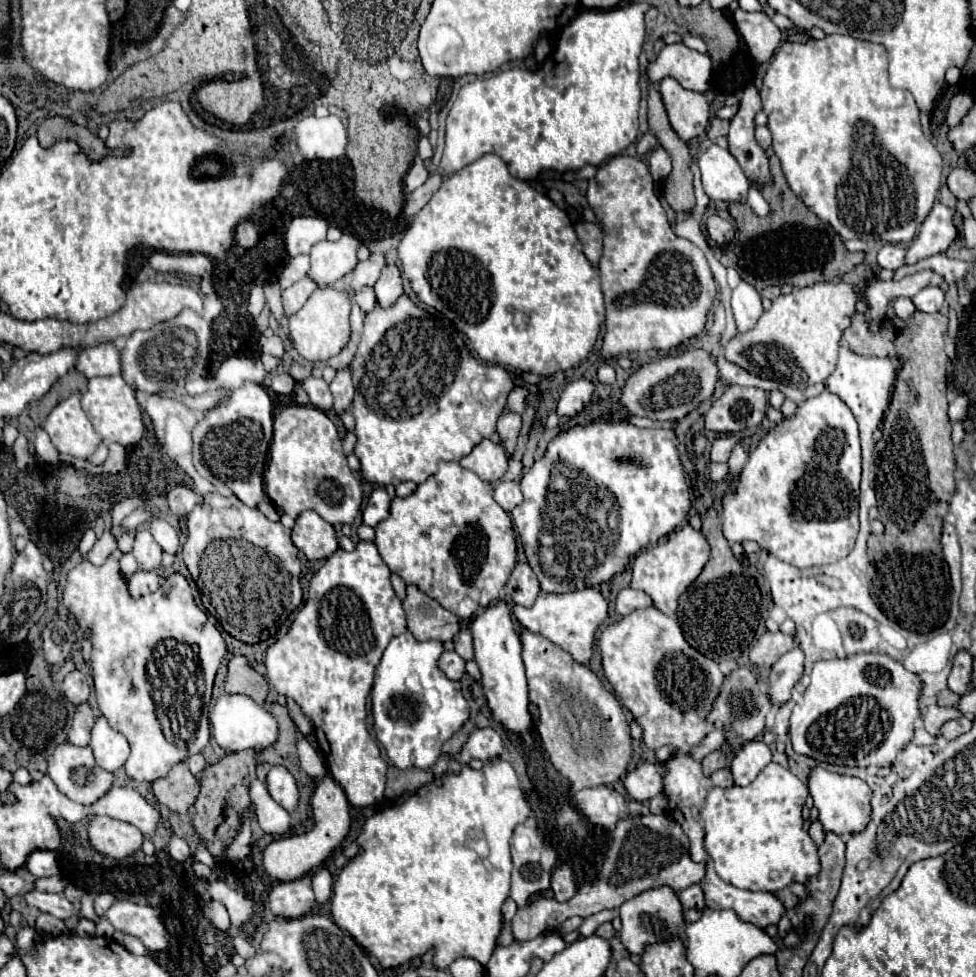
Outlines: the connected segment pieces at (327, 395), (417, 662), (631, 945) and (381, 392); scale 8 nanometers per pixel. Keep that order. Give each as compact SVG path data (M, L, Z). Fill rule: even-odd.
M308 377L304 383L302 383L304 391L308 393L310 397L310 403L322 411L328 411L332 409L332 393L328 389L328 383L324 379L316 379L316 377Z
M410 631L394 637L386 647L376 673L370 697L374 699L374 733L398 769L428 769L442 755L440 747L470 717L470 707L462 697L460 683L450 681L438 669L444 647L440 641L418 641Z
M658 887L658 889L648 889L648 891L632 897L630 901L622 903L620 919L622 919L622 929L620 929L622 945L630 953L640 955L646 945L660 943L660 941L666 941L666 939L678 935L680 927L684 925L684 909L678 901L678 895L670 887Z
M402 295L390 309L374 307L364 319L362 339L358 351L350 363L356 395L352 399L352 415L356 421L358 441L354 453L360 459L362 477L376 485L398 487L404 481L424 483L438 469L438 461L460 461L468 455L482 439L498 441L496 421L504 413L506 397L514 383L504 367L486 365L478 361L466 347L462 335L452 327L438 327L436 321L422 309L418 309L406 295ZM482 375L486 385L482 393L486 403L476 401L470 393L470 381Z

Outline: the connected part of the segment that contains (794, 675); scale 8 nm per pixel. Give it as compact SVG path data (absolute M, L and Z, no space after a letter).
M794 647L784 653L770 669L768 675L768 699L774 707L780 707L790 699L792 687L804 673L804 653Z

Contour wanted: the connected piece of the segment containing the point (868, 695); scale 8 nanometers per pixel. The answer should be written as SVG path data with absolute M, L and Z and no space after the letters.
M860 653L846 659L816 661L804 701L792 709L792 745L796 753L808 755L820 763L850 767L884 767L896 761L896 755L914 735L914 721L920 715L918 695L920 679L906 671L898 661L882 653Z

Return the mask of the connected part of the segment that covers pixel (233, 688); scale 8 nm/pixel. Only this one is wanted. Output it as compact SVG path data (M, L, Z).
M234 655L228 661L228 677L224 685L226 693L244 693L252 697L258 705L264 705L264 699L268 695L268 683L266 679L254 671L246 657Z

